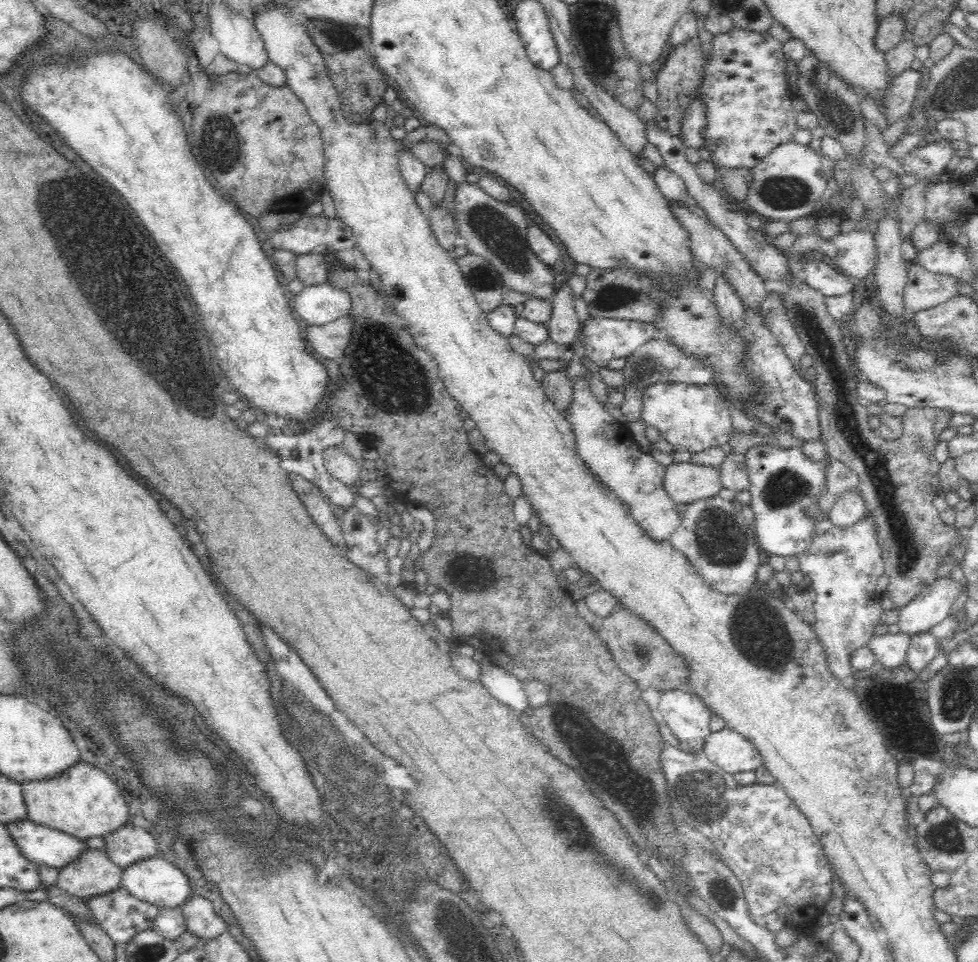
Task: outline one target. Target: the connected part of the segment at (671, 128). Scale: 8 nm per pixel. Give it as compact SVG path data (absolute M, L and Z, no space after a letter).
M699 35L677 44L668 52L666 61L656 69L655 84L657 86L657 128L667 132L672 137L679 136L681 120L686 109L694 102L697 86L702 82L703 68L706 64L704 50Z

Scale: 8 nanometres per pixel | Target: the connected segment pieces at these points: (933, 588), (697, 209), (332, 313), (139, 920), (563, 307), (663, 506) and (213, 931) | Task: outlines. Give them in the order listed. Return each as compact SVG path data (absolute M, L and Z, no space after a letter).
M947 577L937 578L906 606L899 609L899 632L908 636L920 636L931 632L948 614L957 593L957 584Z
M666 166L656 168L652 174L660 191L665 194L665 197L671 202L675 202L677 206L681 206L684 210L697 214L700 218L708 219L708 213L704 207L698 205L698 201L687 194L683 180L674 171L668 169Z
M328 283L305 286L295 296L296 313L307 325L333 322L348 315L353 308L351 295Z
M124 887L87 903L100 929L109 935L113 943L130 942L140 932L150 929L160 910L134 898Z
M564 282L553 296L553 312L547 323L549 338L556 344L569 345L582 332L580 320L575 314L574 294L568 282Z
M584 376L576 378L576 385L573 386L574 402L570 406L570 412L564 414L574 427L578 453L584 458L586 465L602 479L602 483L630 507L630 514L647 536L654 540L668 541L681 526L681 513L664 487L666 466L660 464L650 453L640 450L628 424L610 415L602 403L592 396L593 391L589 385L590 382Z
M194 894L181 910L186 917L187 930L204 942L216 940L228 932L228 923L214 912L212 901L208 898Z

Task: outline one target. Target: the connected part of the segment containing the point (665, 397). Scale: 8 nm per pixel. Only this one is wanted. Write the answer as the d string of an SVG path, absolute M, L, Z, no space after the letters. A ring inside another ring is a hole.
M660 382L650 385L642 396L640 420L644 425L655 426L676 451L695 453L713 446L726 447L735 429L731 413L717 391L717 386L662 385Z

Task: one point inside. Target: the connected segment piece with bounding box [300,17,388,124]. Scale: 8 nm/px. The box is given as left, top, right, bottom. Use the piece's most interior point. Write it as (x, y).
(346, 49)

